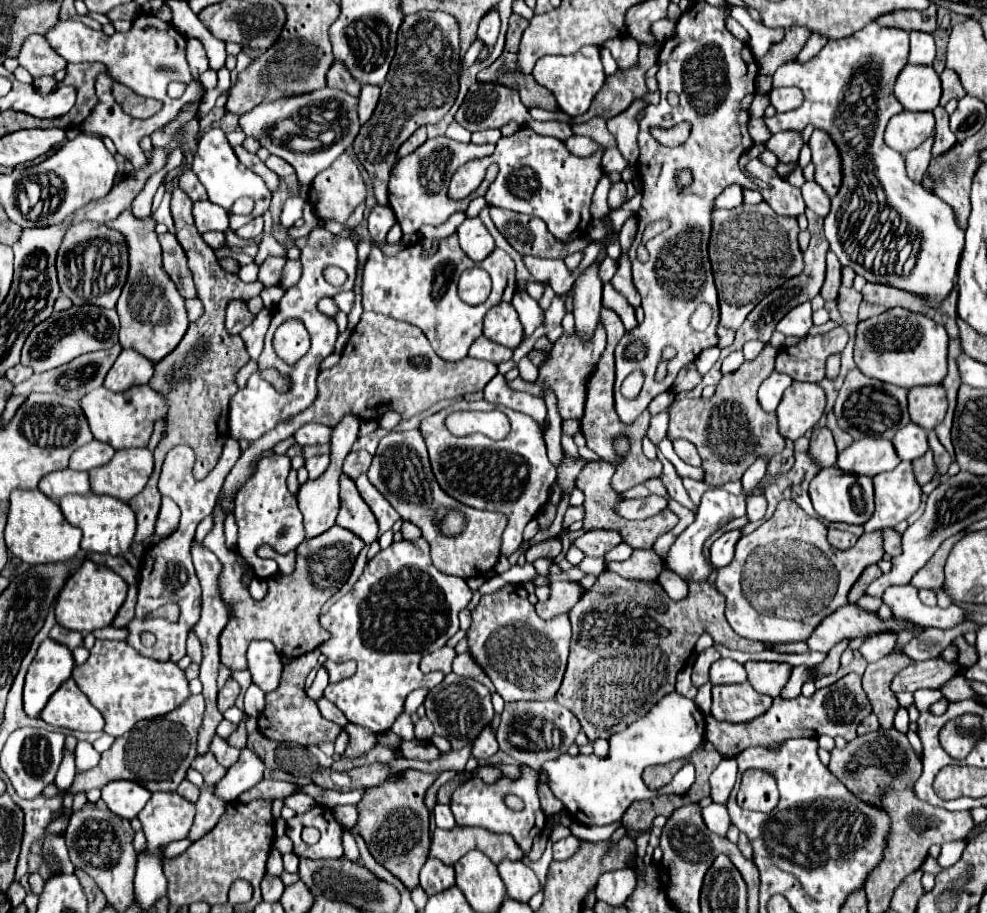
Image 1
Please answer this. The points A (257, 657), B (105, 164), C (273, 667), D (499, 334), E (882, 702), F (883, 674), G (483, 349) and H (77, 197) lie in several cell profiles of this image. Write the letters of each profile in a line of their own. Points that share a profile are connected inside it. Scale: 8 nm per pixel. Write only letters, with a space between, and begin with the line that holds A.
A C
B H
D
E F
G

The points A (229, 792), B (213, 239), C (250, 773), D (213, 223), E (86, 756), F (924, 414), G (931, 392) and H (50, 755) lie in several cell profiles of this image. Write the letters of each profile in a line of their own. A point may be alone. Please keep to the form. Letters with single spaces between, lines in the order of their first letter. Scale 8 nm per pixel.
A C
B
D
E
F G
H

